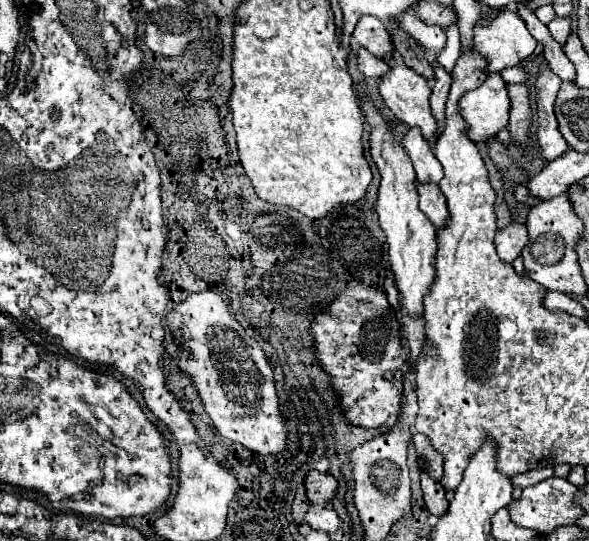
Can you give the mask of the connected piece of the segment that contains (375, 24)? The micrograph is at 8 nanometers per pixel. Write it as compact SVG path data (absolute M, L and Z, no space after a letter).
M362 16L352 32L354 42L368 52L372 52L378 58L390 56L392 50L392 38L390 32L386 30L386 24L374 16Z

